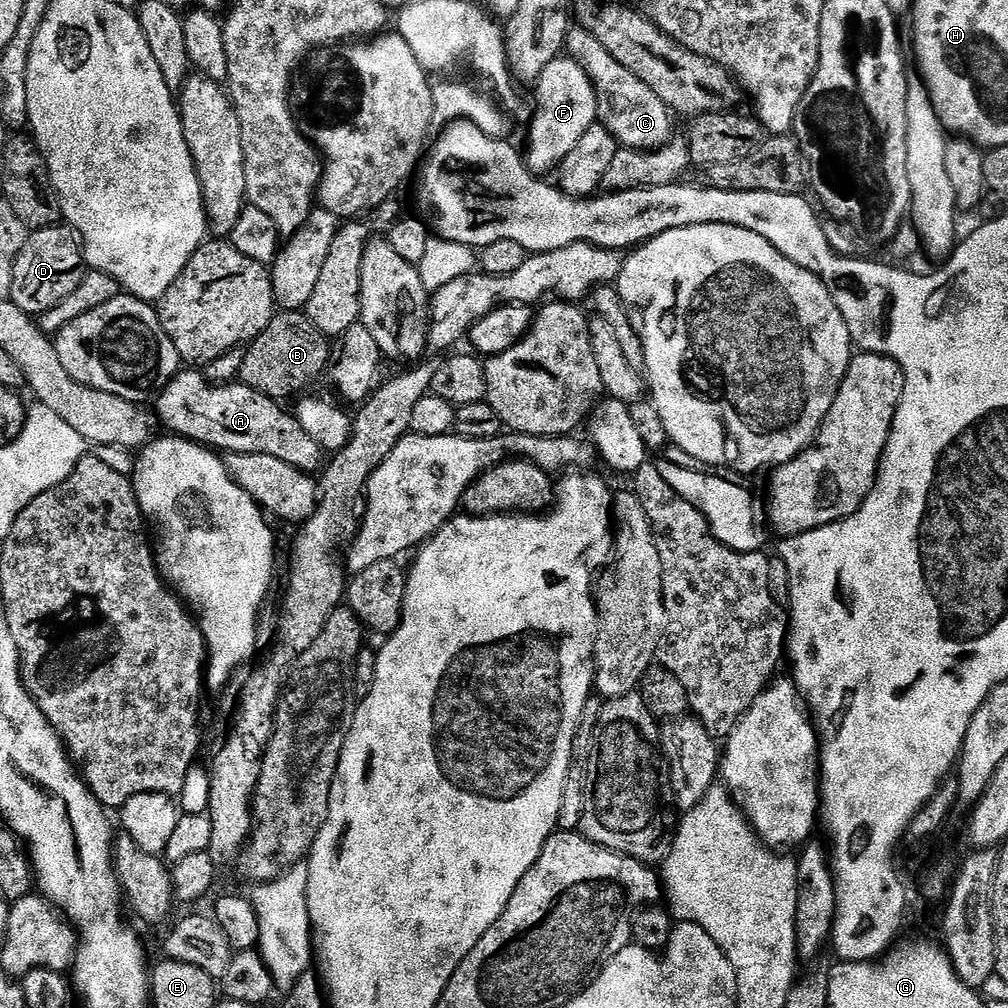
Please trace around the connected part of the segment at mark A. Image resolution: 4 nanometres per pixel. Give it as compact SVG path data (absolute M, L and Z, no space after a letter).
M181 370L168 383L154 401L154 416L157 421L165 424L169 433L182 436L186 440L193 440L196 444L203 444L205 448L215 450L220 454L270 454L270 458L278 458L282 462L290 462L298 470L309 474L321 471L322 449L306 434L302 426L296 421L291 411L283 412L281 405L272 397L254 390L250 386L239 382L231 384L213 384L203 371Z

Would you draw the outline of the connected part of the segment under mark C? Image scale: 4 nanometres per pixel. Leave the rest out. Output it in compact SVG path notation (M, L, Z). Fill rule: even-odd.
M579 24L571 25L564 40L565 53L591 78L595 86L596 112L599 123L607 126L621 147L640 151L656 151L667 144L673 135L673 113L654 90L642 82L632 70L622 66L617 59L594 38L592 32Z

